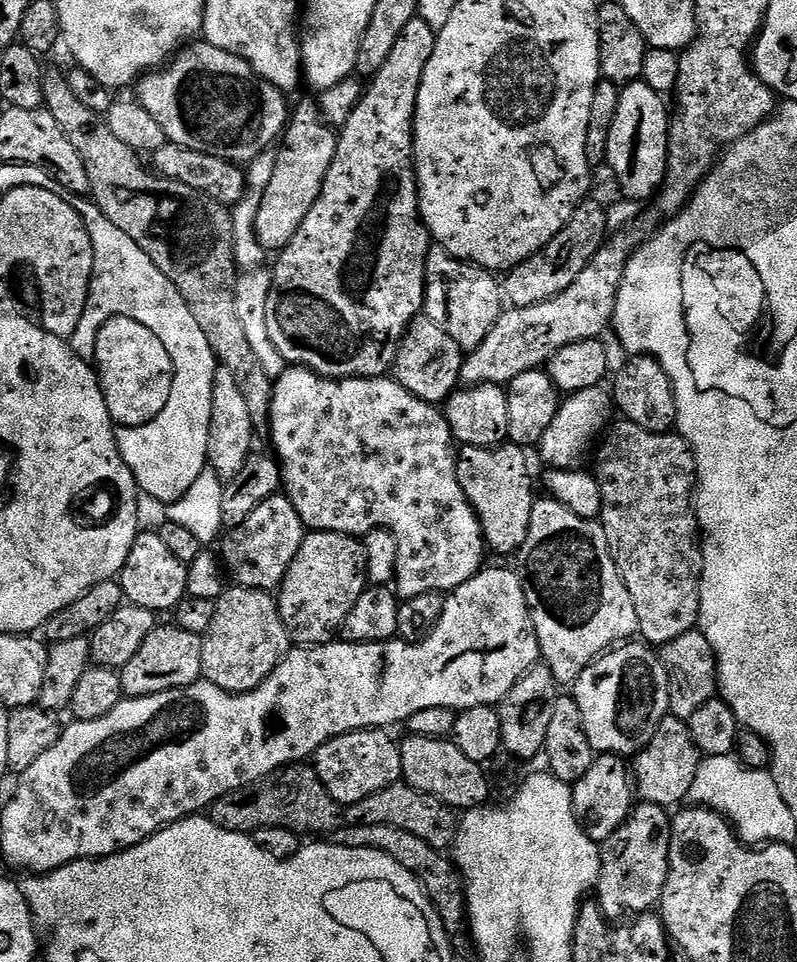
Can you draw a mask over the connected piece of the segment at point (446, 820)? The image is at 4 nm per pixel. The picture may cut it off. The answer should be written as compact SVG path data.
M403 782L391 784L386 790L378 790L378 794L370 794L370 798L362 798L362 802L347 805L346 820L349 825L378 826L381 824L394 826L399 830L408 830L419 838L425 839L430 846L441 850L453 847L458 827L457 813L447 804Z

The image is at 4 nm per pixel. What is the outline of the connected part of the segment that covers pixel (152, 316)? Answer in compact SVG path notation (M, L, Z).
M64 192L63 198L66 203L70 204L71 209L87 221L89 238L94 250L94 270L92 271L92 285L88 291L88 301L86 310L82 314L82 322L78 322L78 330L70 337L72 351L78 358L91 361L96 355L95 342L98 338L99 331L102 330L103 324L110 322L115 316L122 318L132 318L136 322L149 327L162 340L166 350L169 351L170 358L173 360L173 389L170 393L170 400L166 408L148 425L138 426L137 428L120 428L116 434L116 445L120 448L122 458L126 466L136 479L136 487L145 497L153 496L156 500L161 500L164 506L173 504L190 486L194 486L194 478L202 474L202 470L208 463L208 439L210 438L210 422L212 421L212 395L214 394L214 378L218 361L210 342L206 342L206 334L202 334L202 326L198 326L194 314L190 314L190 306L186 298L146 258L142 246L130 238L130 234L122 234L106 214L88 196L79 196L73 192Z

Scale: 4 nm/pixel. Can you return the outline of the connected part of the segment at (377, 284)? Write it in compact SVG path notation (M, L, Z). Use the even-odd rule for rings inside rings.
M417 18L406 22L406 26L402 30L402 34L398 34L398 42L394 42L394 50L390 50L390 54L386 58L385 64L382 65L382 70L378 70L378 74L371 77L369 86L360 97L360 103L349 116L349 120L345 122L343 128L339 129L338 139L336 141L336 153L334 154L334 162L330 166L330 170L326 174L326 182L322 182L322 194L318 194L318 202L314 202L310 214L306 214L306 222L302 222L302 226L298 226L298 234L294 234L294 238L289 244L284 247L284 251L279 253L280 260L274 267L272 272L272 289L270 290L270 298L266 302L266 326L270 326L270 338L274 342L274 346L282 354L285 365L295 366L297 368L308 368L311 372L316 372L319 376L326 376L329 380L353 380L354 378L374 378L375 376L387 377L392 370L392 363L396 360L396 355L400 349L402 338L406 334L406 330L410 326L410 322L416 319L424 311L424 279L426 278L426 258L430 247L430 237L428 235L428 227L424 225L424 219L420 217L420 189L416 182L416 170L414 167L414 157L412 154L412 123L416 117L416 103L418 102L418 90L422 86L422 74L426 70L426 62L430 62L430 54L434 54L434 42L436 41L437 31L431 29L423 20Z

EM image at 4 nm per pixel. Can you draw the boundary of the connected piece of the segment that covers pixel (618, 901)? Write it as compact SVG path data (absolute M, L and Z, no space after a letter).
M640 802L633 807L626 822L622 822L610 838L603 840L600 844L600 877L596 880L594 892L600 895L598 903L606 919L624 922L651 913L659 905L670 866L671 837L669 809Z

